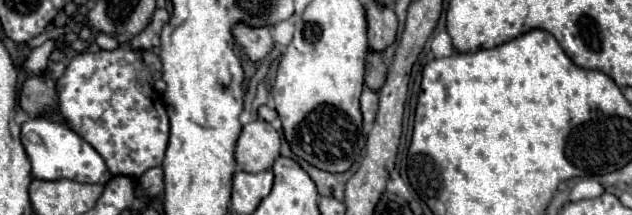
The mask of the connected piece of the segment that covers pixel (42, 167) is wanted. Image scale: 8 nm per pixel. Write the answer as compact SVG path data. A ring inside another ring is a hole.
M31 118L21 126L23 146L33 166L33 178L41 180L83 180L93 184L107 184L111 180L111 174L103 162L103 158L95 152L91 144L87 144L79 134L75 134L71 128L45 120L45 118Z

